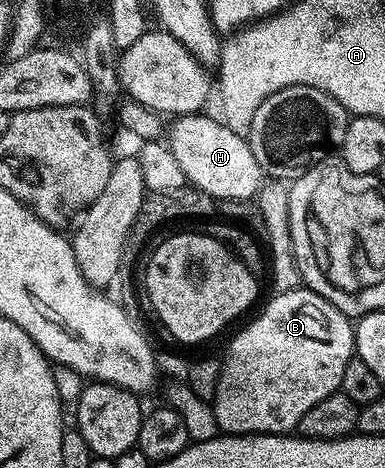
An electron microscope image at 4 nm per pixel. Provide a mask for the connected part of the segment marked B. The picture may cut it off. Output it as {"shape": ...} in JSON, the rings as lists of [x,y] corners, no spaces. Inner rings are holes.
{"shape":[[[300,287],[288,293],[276,292],[275,298],[236,335],[227,349],[219,386],[213,398],[215,418],[220,430],[227,435],[252,433],[290,434],[298,430],[301,415],[309,407],[317,407],[321,399],[340,392],[341,375],[345,375],[345,363],[356,356],[355,331],[352,318],[333,307],[313,290]]]}

